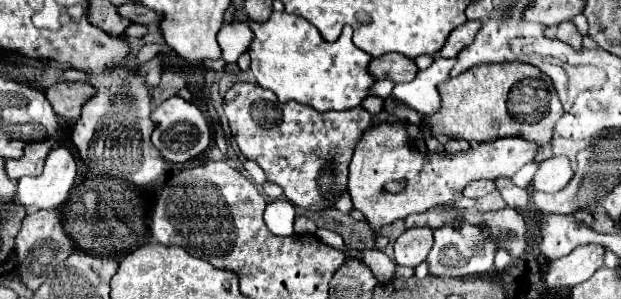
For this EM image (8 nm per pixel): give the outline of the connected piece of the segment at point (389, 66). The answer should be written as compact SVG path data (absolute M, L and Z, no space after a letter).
M386 53L370 61L370 73L374 79L390 79L394 83L412 81L416 77L416 63L400 53Z

